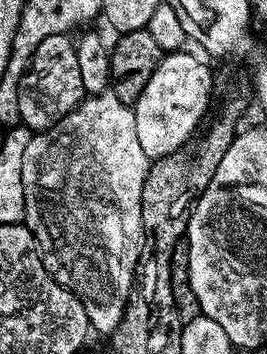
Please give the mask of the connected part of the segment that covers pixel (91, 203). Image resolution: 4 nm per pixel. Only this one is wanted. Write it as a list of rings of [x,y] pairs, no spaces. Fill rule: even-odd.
[[[110,89],[101,95],[85,98],[84,102],[74,108],[62,121],[58,121],[49,129],[33,134],[30,145],[22,153],[22,189],[24,190],[24,217],[23,222],[32,230],[40,255],[44,259],[44,268],[48,270],[53,279],[57,279],[63,287],[67,287],[80,298],[81,305],[86,309],[91,330],[101,331],[111,336],[124,319],[124,308],[129,306],[130,296],[134,291],[134,280],[138,274],[140,262],[140,248],[144,242],[144,226],[142,225],[142,185],[146,181],[146,173],[150,166],[148,154],[138,142],[138,129],[136,128],[136,112],[131,106],[118,101],[116,94]]]

